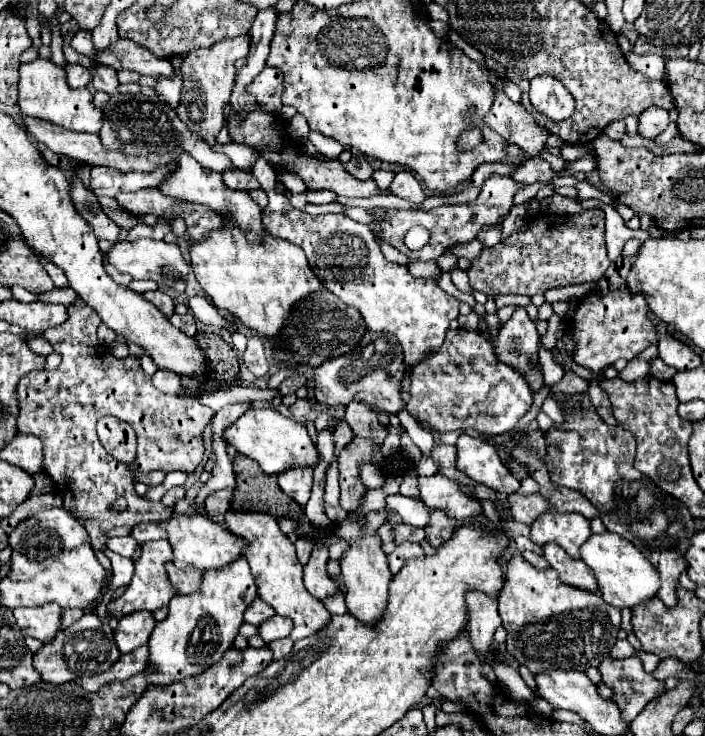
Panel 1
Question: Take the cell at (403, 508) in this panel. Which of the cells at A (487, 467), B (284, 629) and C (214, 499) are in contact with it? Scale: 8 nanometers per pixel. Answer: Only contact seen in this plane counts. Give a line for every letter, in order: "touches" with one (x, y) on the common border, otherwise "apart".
A: apart
B: apart
C: apart

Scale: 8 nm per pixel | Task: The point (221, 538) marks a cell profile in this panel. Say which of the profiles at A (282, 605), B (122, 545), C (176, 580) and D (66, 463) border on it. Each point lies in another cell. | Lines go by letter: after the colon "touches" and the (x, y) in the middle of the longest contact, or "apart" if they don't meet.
A: touches (238, 536)
B: touches (134, 538)
C: touches (186, 569)
D: touches (150, 521)

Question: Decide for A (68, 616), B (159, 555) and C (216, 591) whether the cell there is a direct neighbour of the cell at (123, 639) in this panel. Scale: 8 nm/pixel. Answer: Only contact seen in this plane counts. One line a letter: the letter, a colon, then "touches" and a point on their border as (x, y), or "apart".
A: apart
B: touches (135, 611)
C: touches (150, 633)

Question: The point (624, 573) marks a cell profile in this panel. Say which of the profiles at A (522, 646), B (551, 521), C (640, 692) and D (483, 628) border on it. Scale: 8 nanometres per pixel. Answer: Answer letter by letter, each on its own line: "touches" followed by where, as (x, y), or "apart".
A: touches (607, 602)
B: touches (583, 543)
C: apart
D: apart

